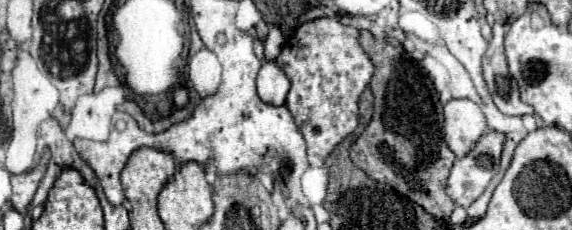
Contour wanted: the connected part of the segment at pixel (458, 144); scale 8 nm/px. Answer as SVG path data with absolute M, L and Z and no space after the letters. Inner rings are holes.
M450 100L444 106L444 140L456 158L464 158L486 132L486 118L472 100Z

